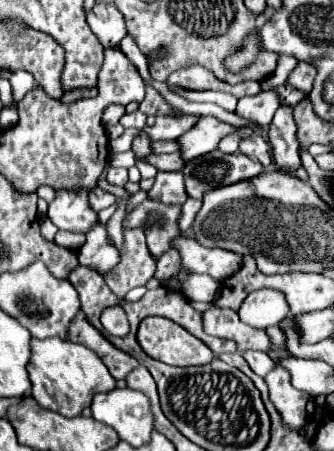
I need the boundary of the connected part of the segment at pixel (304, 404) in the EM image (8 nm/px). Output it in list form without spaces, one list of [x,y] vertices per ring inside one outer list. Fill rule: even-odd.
[[[277,365],[265,377],[265,383],[269,387],[269,399],[273,401],[287,429],[301,429],[313,419],[315,413],[313,397],[309,393],[293,389],[293,385],[289,383],[289,373],[285,373],[285,369]]]

